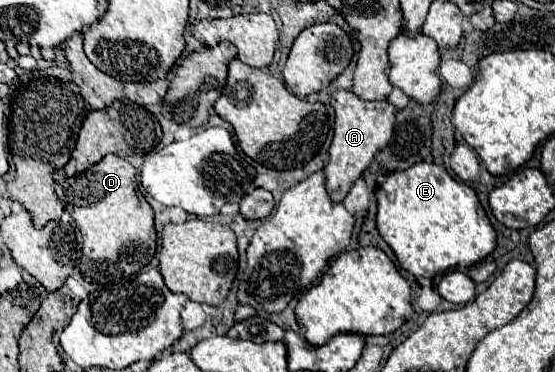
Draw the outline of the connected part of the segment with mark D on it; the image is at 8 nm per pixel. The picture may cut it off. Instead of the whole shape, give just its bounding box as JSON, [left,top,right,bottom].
[56,154,156,284]

